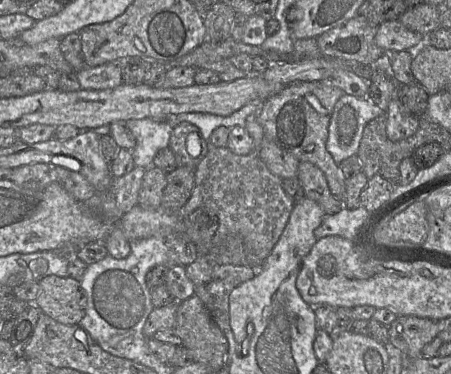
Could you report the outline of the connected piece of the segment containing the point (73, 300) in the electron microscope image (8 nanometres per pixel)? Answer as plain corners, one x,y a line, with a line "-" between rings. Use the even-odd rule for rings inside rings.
47,275
38,282
34,303
41,312
62,324
79,324
87,304
86,292
80,280
70,275

